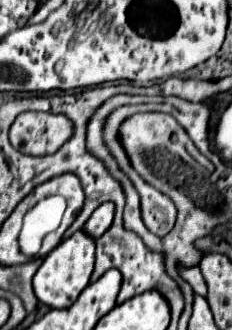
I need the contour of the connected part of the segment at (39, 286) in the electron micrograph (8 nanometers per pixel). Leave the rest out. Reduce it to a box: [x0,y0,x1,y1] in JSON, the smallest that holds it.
[34,231,96,309]

